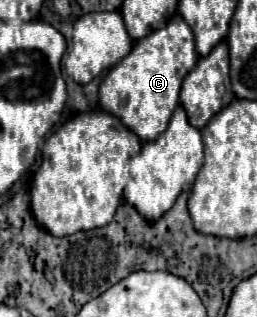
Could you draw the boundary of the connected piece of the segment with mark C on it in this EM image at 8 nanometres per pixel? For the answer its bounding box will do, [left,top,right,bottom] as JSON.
[99,16,197,142]

